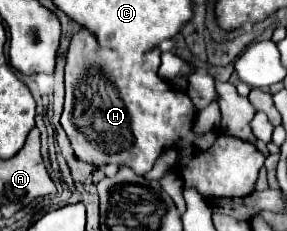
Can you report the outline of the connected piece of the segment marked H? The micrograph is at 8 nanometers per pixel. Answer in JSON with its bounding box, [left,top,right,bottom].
[61,29,265,201]

